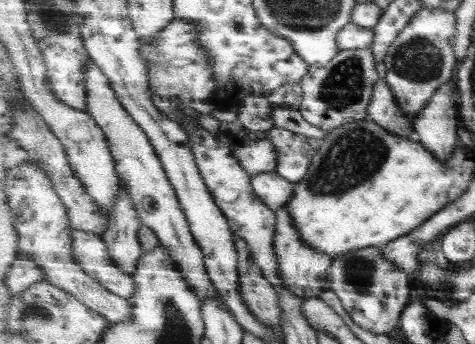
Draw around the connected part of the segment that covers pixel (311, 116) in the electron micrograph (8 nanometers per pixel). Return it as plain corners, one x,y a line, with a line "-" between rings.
372,48
342,50
328,66
315,69
302,82
304,95
300,104
301,114
311,124
329,133
341,129
341,126
347,123
368,119
372,99
380,80
381,74
377,69

